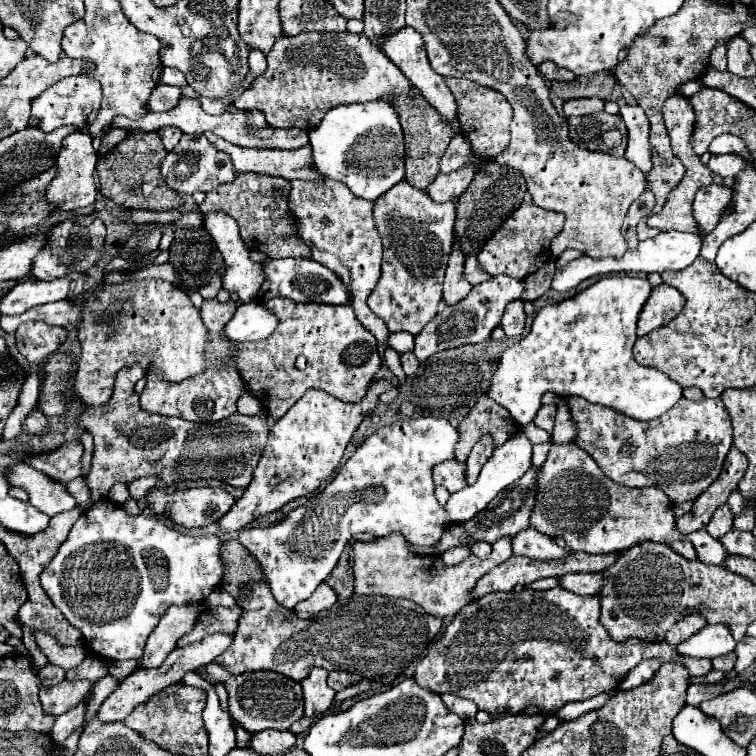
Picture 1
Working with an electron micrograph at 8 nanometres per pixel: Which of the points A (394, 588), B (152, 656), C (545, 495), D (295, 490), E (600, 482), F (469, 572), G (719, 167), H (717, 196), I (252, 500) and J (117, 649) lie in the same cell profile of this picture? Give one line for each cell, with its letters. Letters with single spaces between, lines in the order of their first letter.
A F
B
C E
D I
G
H
J

